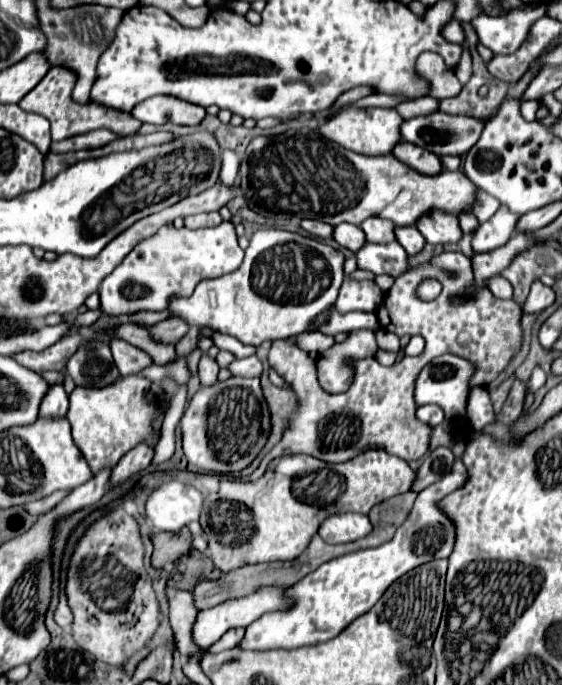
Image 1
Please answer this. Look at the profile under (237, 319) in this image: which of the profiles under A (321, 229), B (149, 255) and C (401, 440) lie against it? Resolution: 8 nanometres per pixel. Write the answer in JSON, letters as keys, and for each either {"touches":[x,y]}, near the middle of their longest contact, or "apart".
{"A":{"touches":[312,236]},"B":{"touches":[205,279]},"C":{"touches":[283,338]}}

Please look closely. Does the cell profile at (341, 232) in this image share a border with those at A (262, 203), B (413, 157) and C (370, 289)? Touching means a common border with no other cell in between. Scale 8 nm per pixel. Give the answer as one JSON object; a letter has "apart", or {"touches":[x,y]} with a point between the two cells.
{"A":{"touches":[344,222]},"B":"apart","C":"apart"}

